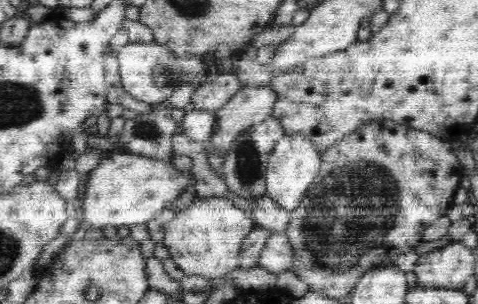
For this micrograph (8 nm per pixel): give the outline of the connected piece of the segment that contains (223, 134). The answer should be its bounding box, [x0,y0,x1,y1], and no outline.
[208,84,279,156]

